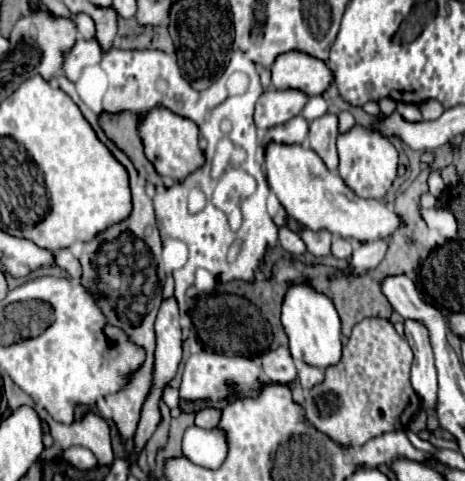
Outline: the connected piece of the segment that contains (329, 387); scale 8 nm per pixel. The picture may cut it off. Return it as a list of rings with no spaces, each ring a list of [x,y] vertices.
[[[364,318],[354,326],[342,360],[326,368],[324,382],[314,386],[304,400],[304,420],[330,440],[346,448],[360,448],[370,438],[404,430],[420,410],[420,398],[410,386],[412,350],[390,320]]]

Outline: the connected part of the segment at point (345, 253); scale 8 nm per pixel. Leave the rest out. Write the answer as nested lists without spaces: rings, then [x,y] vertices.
[[[336,236],[336,238],[332,240],[332,256],[334,256],[334,258],[346,260],[346,258],[352,254],[352,250],[354,250],[354,246],[352,246],[348,240],[344,240],[344,238],[340,238],[340,236]]]

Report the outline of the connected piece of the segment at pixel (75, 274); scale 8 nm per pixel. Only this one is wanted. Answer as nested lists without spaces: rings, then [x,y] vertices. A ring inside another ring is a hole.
[[[68,250],[56,252],[54,258],[56,258],[56,264],[58,264],[60,268],[64,268],[72,278],[80,278],[80,276],[82,276],[82,266],[80,266],[80,262],[78,262]]]

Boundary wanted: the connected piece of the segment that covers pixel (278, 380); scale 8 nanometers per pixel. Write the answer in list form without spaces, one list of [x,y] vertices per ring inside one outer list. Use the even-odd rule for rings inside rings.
[[[284,346],[266,352],[262,356],[262,366],[264,366],[264,384],[290,384],[298,376],[294,360],[288,348]]]

